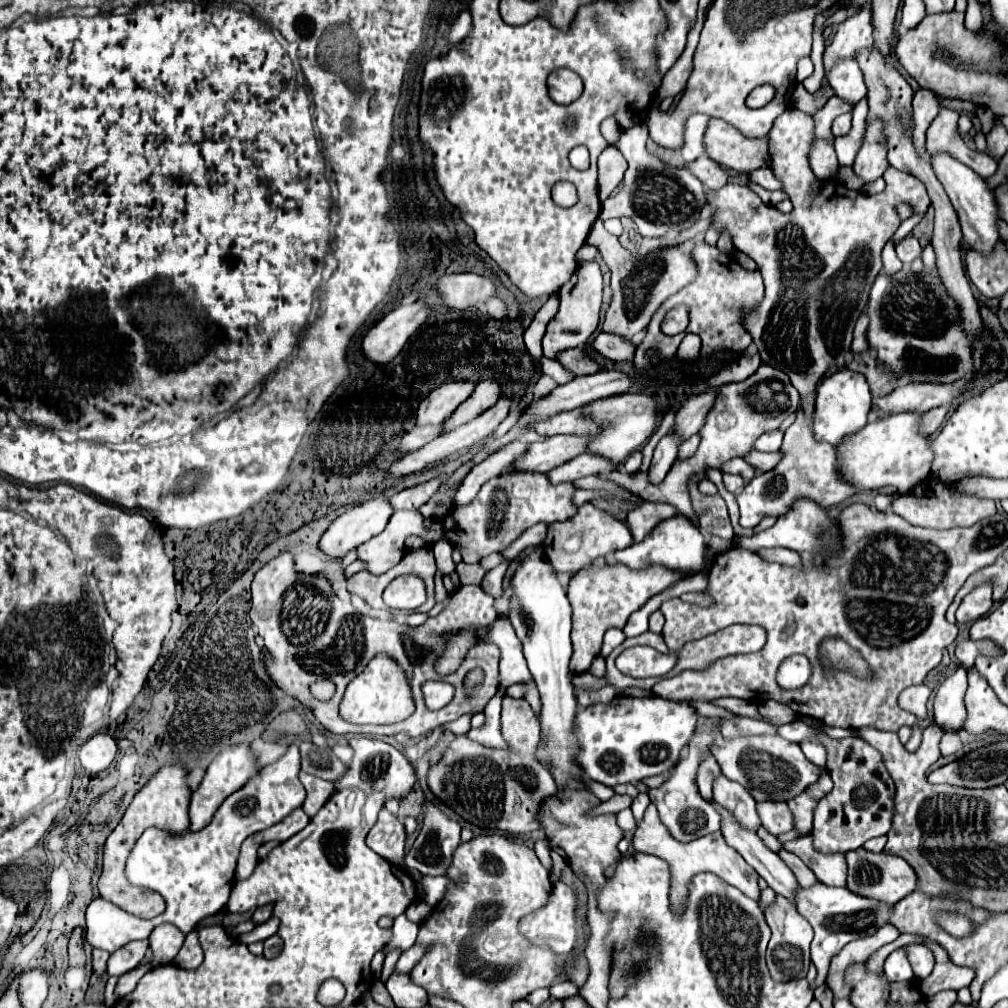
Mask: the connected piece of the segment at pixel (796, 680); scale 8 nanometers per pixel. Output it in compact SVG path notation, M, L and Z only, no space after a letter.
M788 656L780 668L778 668L778 674L776 674L776 680L778 680L778 686L782 690L794 690L794 688L800 688L806 684L806 680L810 678L810 662L806 660L806 656Z

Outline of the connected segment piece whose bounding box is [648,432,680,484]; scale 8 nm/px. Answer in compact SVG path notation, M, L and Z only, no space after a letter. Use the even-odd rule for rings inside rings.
M668 432L656 446L654 450L654 458L652 458L652 464L650 464L650 470L648 470L648 480L652 484L658 484L662 482L662 478L668 474L668 470L672 468L674 460L676 460L676 454L678 454L678 446L680 442L672 436L672 432Z

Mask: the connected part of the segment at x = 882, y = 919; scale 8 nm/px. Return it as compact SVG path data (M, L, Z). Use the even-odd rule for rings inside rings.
M814 884L810 888L798 888L794 892L794 902L796 902L798 912L808 920L808 924L814 930L812 962L818 968L818 976L816 976L814 984L810 984L810 990L816 990L826 982L830 958L834 956L834 952L838 952L850 940L874 934L880 926L884 926L888 922L890 912L892 912L890 904L870 900L864 896L856 896L846 888L830 888L824 884Z

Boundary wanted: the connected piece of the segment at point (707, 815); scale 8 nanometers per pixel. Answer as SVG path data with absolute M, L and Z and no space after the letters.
M694 736L690 740L690 754L688 754L688 758L682 760L682 762L678 762L670 770L670 776L668 776L668 780L662 786L648 788L648 796L650 796L652 804L658 808L662 824L668 828L668 832L672 834L672 838L676 838L680 842L690 842L694 838L706 836L708 832L720 830L720 816L718 816L718 812L714 810L714 806L710 802L706 802L700 796L698 786L696 786L696 768L700 764L702 750L710 752L708 744L710 744L708 736Z

